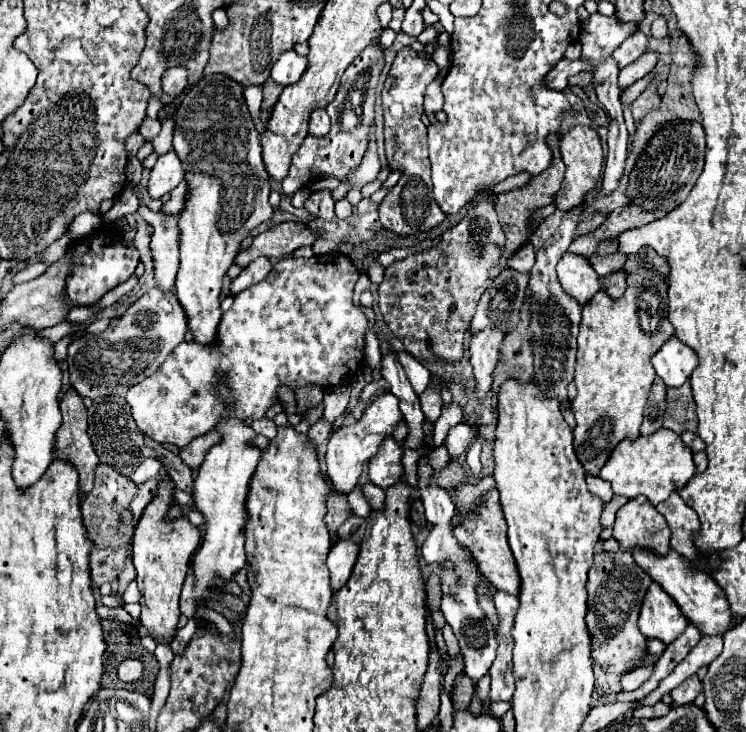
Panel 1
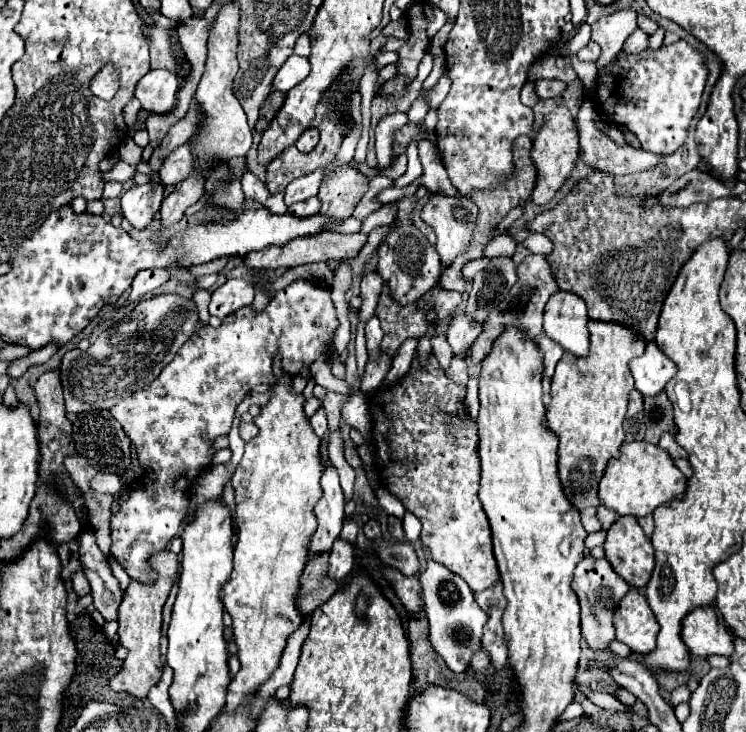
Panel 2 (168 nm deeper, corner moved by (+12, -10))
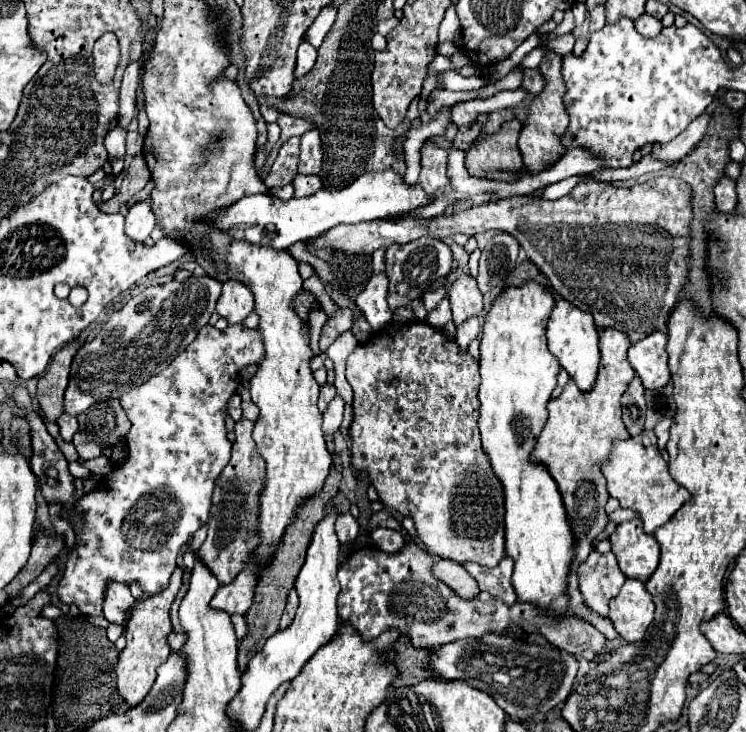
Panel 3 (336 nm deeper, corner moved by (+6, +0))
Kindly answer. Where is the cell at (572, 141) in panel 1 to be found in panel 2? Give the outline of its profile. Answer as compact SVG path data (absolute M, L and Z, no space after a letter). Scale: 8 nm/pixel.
M556 108L552 114L546 116L542 130L534 138L534 148L532 148L532 160L538 170L538 180L536 188L532 194L532 202L536 206L546 206L552 204L556 194L562 190L564 182L570 178L572 170L576 168L576 162L580 158L580 146L578 146L578 130L574 124L572 114L566 108Z

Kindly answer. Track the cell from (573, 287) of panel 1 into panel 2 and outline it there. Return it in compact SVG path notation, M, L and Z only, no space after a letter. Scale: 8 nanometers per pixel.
M554 292L544 310L544 334L574 356L588 354L586 302L568 292Z

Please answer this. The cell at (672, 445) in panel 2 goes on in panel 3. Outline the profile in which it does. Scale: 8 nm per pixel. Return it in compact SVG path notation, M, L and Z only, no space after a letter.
M662 418L656 426L654 426L654 434L658 436L658 448L664 450L666 442L668 442L668 430L670 430L670 418Z

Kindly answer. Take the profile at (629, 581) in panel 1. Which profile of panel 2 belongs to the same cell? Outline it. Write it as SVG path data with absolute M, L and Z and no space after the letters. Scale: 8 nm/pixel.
M586 556L574 570L574 582L572 588L580 600L580 608L582 608L582 638L586 640L588 648L594 652L608 652L610 650L610 642L616 640L616 632L614 632L614 610L618 606L618 602L624 598L624 594L628 594L630 586L628 582L624 582L610 566L610 562L606 558L596 560L592 556Z

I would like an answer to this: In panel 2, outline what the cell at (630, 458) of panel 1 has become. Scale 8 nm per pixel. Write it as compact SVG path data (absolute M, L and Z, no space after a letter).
M626 442L620 450L618 458L612 458L604 470L604 476L600 480L598 498L602 506L614 510L616 514L632 514L636 518L652 514L656 506L680 498L686 490L686 476L676 468L674 460L664 454L656 444L648 442Z

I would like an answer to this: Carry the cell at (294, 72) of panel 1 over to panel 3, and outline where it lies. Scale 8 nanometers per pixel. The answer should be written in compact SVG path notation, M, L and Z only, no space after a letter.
M304 40L304 42L298 46L298 62L296 62L296 72L294 72L294 76L300 78L300 76L304 76L306 72L310 72L310 70L314 68L314 64L316 64L316 56L318 56L318 50L316 50L310 42Z

